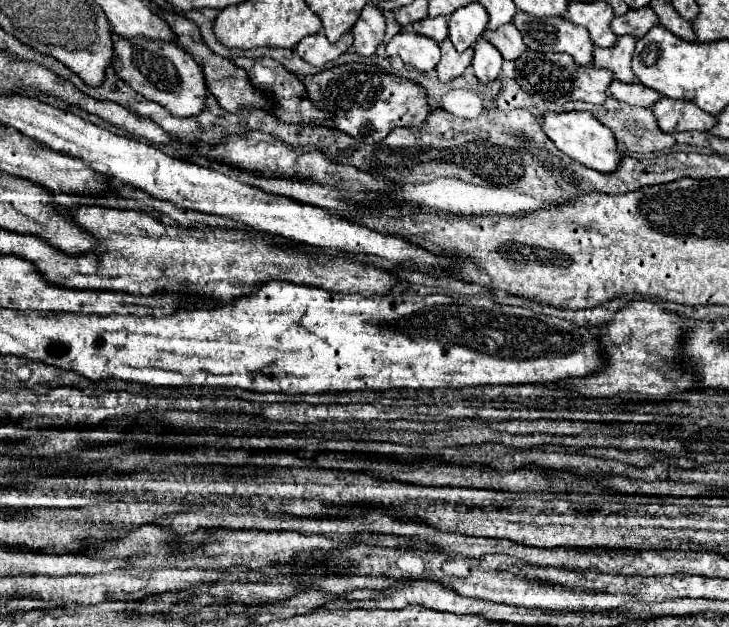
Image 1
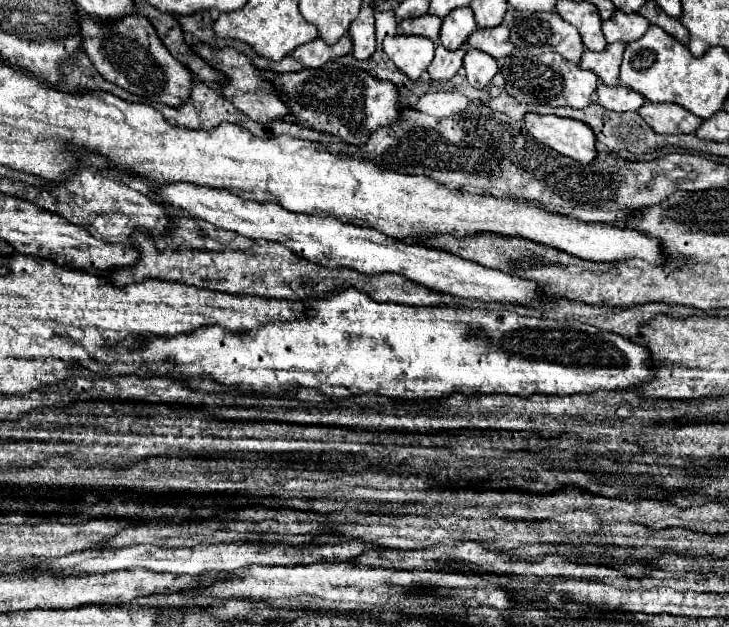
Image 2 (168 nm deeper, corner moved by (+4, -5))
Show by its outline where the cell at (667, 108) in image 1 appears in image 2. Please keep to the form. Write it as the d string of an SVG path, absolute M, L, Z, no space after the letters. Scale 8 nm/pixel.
M645 103L639 109L639 115L653 131L663 135L693 133L701 125L701 119L697 115L677 103Z

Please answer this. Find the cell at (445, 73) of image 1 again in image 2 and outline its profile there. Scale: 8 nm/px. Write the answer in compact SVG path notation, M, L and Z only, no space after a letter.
M467 43L461 45L457 51L449 51L445 47L435 47L435 57L433 63L427 67L427 73L433 81L441 79L451 79L457 75L457 71L463 67L463 55L467 51Z

